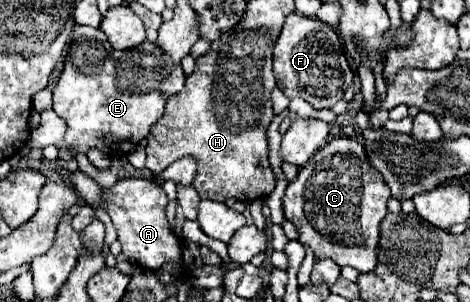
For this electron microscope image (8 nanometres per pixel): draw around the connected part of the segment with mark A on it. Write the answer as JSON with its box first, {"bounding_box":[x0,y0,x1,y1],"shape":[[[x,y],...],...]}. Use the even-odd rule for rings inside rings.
{"bounding_box":[68,170,182,270],"shape":[[[80,170],[68,174],[68,184],[76,190],[76,194],[80,194],[80,198],[88,206],[100,206],[110,214],[114,228],[118,230],[122,254],[132,264],[148,268],[148,270],[160,270],[160,266],[166,262],[176,262],[176,264],[182,262],[180,258],[182,244],[174,236],[168,224],[166,208],[164,208],[168,204],[168,196],[162,188],[158,188],[146,178],[124,178],[124,180],[118,180],[110,188],[102,188],[98,186],[96,180],[92,180],[88,174]]]}

